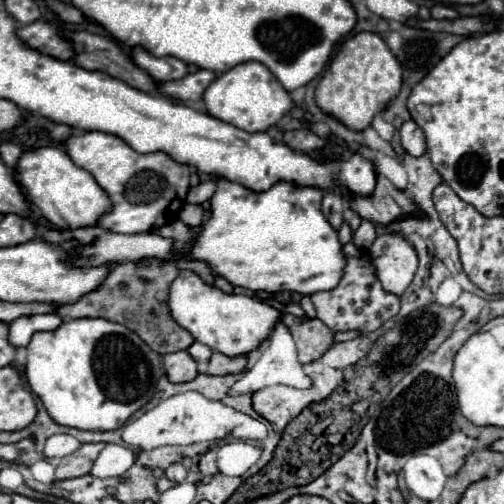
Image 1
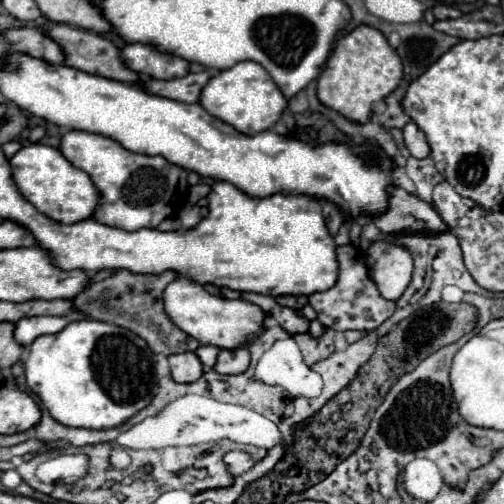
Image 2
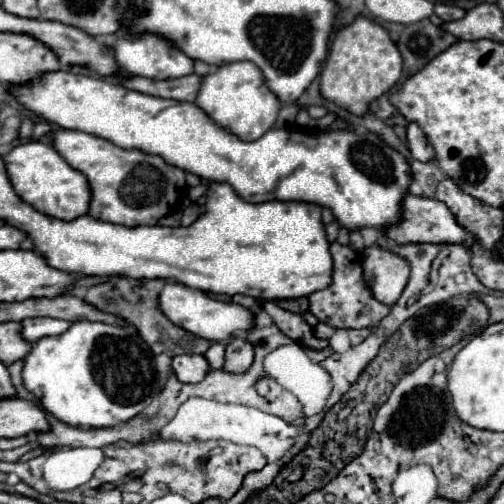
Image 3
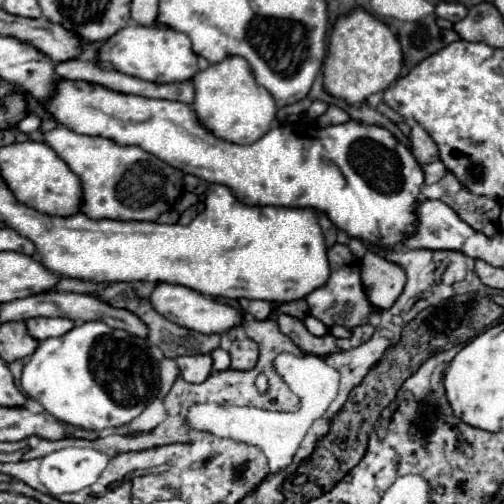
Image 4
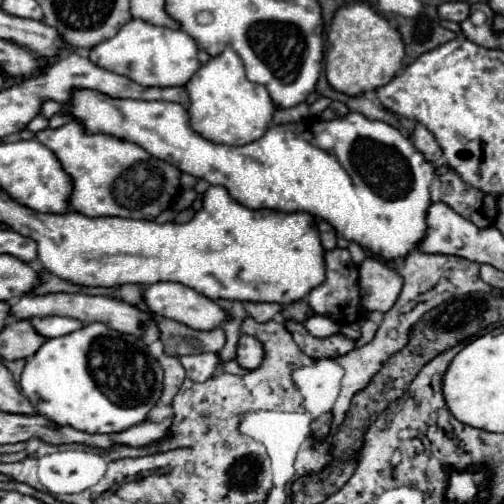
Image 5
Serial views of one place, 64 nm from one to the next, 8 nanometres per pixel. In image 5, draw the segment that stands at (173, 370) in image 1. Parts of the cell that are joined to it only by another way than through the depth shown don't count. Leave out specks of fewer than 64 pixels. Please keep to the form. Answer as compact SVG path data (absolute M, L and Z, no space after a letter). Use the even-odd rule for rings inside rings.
M192 354L192 356L182 356L180 364L186 370L186 378L194 382L206 382L208 378L214 376L218 368L218 356L216 354Z

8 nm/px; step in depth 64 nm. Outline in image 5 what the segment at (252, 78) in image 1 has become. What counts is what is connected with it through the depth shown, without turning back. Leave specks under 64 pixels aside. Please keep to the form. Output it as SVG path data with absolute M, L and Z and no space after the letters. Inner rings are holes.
M226 46L220 56L200 66L200 70L186 84L186 90L190 94L190 124L198 134L212 142L230 146L250 144L270 128L276 106L264 86L246 78L244 62L230 46Z

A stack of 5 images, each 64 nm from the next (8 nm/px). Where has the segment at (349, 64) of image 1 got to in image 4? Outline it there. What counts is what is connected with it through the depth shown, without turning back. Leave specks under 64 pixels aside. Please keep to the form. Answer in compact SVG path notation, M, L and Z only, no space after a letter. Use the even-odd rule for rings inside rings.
M356 8L348 16L340 16L334 24L324 62L324 88L330 96L352 106L360 106L368 96L384 92L394 84L402 70L402 48L390 28L372 14Z

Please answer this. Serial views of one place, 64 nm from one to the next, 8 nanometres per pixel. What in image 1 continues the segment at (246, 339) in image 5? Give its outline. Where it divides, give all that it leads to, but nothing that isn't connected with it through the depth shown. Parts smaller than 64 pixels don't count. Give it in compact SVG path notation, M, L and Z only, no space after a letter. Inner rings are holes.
M214 352L208 360L208 370L206 374L212 376L224 376L224 374L240 374L246 368L246 356L238 356L238 358L230 358L224 356L220 352Z

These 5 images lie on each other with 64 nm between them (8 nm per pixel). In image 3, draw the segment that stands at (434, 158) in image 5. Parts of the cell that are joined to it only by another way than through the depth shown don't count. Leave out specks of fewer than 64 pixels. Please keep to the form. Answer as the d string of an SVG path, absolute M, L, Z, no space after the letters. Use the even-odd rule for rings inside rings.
M416 122L408 124L406 128L406 138L408 138L408 150L410 150L410 158L420 160L420 162L428 162L434 158L434 148L428 144L424 132L420 130L420 126Z

